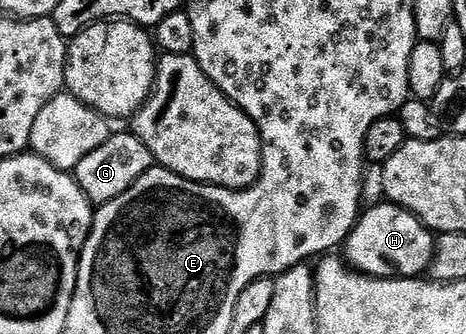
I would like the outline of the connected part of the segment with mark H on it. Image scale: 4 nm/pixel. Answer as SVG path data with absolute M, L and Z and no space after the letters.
M382 200L379 206L361 211L357 224L350 229L350 235L345 240L344 258L359 274L368 274L372 278L416 278L429 271L434 259L435 241L435 235L415 214L408 212L403 206L395 206L389 200Z

